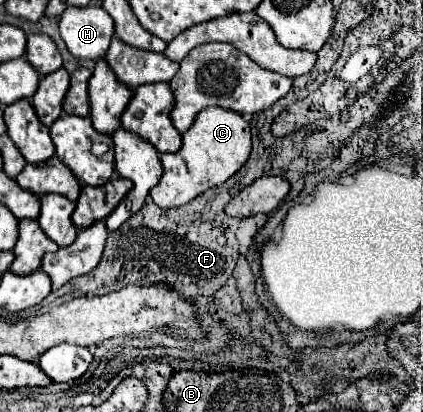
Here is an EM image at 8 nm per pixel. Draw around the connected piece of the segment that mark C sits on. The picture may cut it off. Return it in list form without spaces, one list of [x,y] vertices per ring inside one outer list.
[[[206,107],[194,121],[194,125],[182,135],[182,147],[176,153],[160,155],[164,175],[156,187],[150,189],[150,197],[154,193],[154,203],[162,209],[180,207],[194,197],[202,195],[210,187],[216,187],[228,181],[248,159],[250,155],[250,125],[236,111],[224,107]]]

